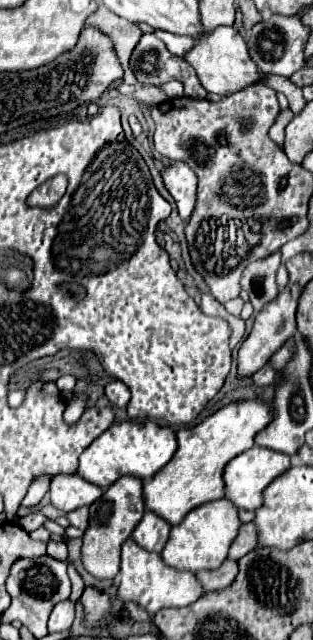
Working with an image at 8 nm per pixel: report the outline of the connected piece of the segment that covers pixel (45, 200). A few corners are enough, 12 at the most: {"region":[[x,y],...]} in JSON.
{"region":[[57,174],[31,192],[29,204],[51,208],[67,188]]}

